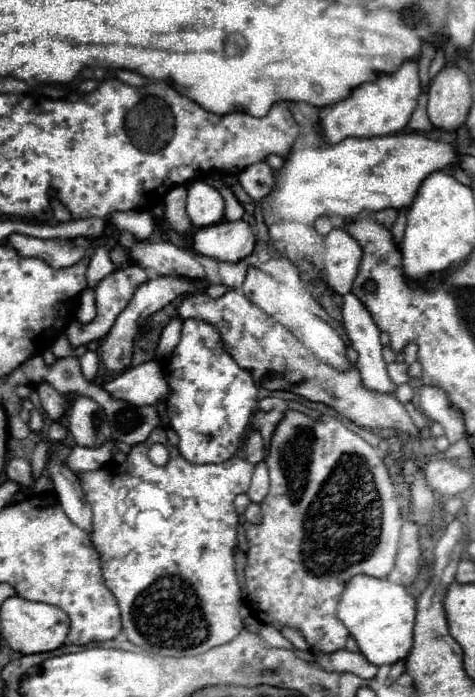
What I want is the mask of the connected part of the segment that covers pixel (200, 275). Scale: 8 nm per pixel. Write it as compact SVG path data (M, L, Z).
M120 233L118 243L130 249L132 259L140 267L150 267L158 275L206 283L206 273L198 259L190 251L184 251L168 241L136 241L130 233Z

